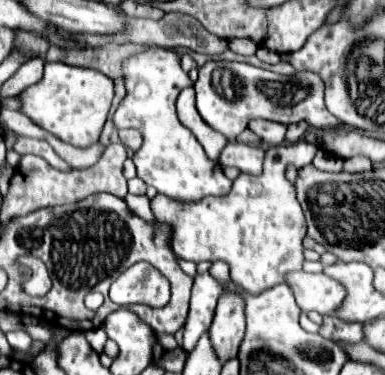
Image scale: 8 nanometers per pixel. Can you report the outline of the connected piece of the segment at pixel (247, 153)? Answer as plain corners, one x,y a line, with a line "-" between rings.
227,144
225,152
221,152
223,166
235,166
241,172
259,176
263,172
265,150
261,146
251,144

